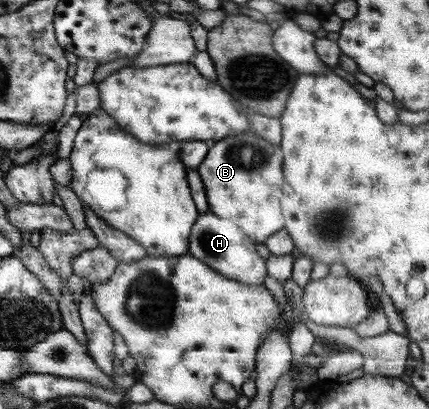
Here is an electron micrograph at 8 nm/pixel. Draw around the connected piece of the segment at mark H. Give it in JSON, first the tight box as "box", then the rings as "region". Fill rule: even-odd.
{"box":[188,211,268,285],"region":[[[211,211],[202,212],[192,226],[188,241],[188,253],[220,272],[225,278],[245,285],[264,285],[268,274],[266,260],[257,253],[257,242],[251,240],[235,221],[219,218]]]}

